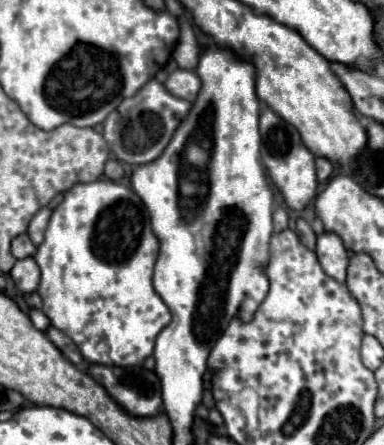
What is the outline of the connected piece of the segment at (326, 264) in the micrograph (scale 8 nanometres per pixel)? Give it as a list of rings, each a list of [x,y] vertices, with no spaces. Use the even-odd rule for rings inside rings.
[[[323,232],[317,236],[317,250],[315,250],[321,268],[325,270],[327,276],[345,282],[347,276],[347,250],[341,242],[341,238],[337,238],[335,232]]]

